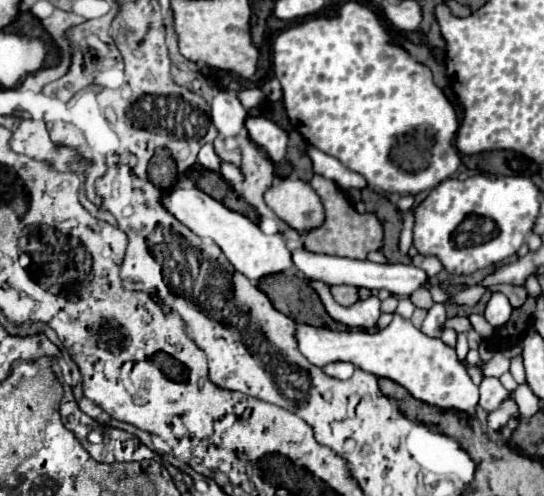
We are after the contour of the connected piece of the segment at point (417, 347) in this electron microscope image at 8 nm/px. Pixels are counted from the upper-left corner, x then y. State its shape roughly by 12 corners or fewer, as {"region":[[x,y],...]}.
{"region":[[397,313],[377,333],[299,325],[317,367],[349,361],[441,409],[479,387],[449,347]]}

